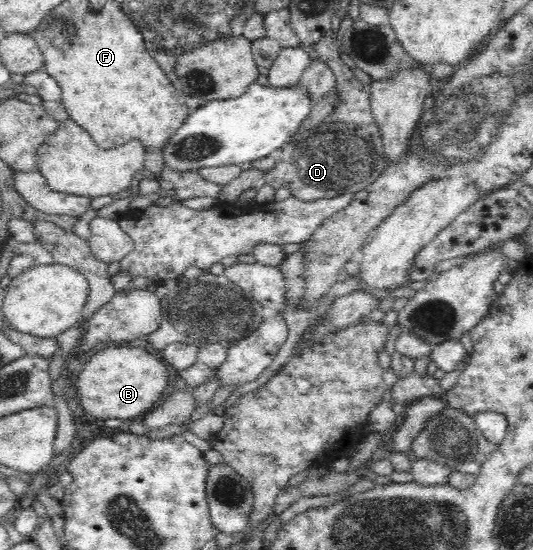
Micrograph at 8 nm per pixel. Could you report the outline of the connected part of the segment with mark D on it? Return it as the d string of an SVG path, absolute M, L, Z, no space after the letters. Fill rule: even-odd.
M328 34L319 43L312 45L318 53L320 61L327 64L336 79L334 87L336 102L332 112L315 127L303 129L299 135L293 137L292 141L285 143L276 155L275 167L265 170L265 175L263 175L263 180L267 186L274 190L287 188L291 192L291 196L297 200L316 201L317 199L337 197L349 193L357 194L367 185L374 183L387 167L387 163L383 159L382 137L378 125L375 123L375 118L370 112L370 86L363 86L353 76L350 67L343 63L337 52L337 44L334 39Z

